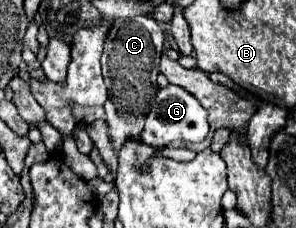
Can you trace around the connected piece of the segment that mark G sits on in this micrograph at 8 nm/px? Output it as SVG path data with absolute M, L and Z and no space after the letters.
M167 86L163 90L157 92L155 96L155 106L153 110L149 110L147 120L145 120L145 128L141 132L141 140L149 146L155 148L163 148L169 142L203 142L203 138L209 132L209 124L207 124L207 110L185 90L179 86Z

